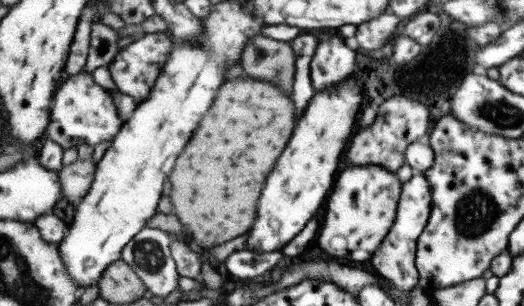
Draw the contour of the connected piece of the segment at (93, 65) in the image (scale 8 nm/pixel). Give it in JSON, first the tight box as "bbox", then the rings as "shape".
{"bbox":[84,21,123,74],"shape":[[[98,21],[92,23],[92,37],[90,55],[87,60],[84,72],[92,74],[98,67],[108,67],[119,53],[123,50],[118,48],[118,41],[120,41],[118,30],[114,31],[108,25],[102,25]]]}

